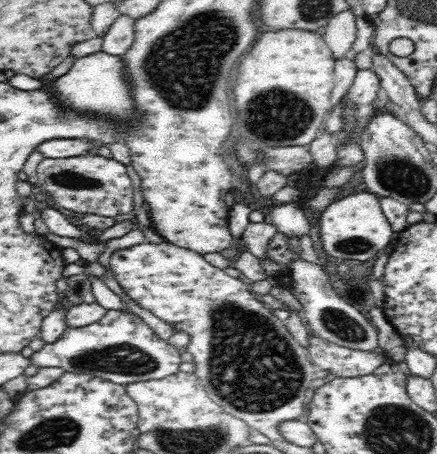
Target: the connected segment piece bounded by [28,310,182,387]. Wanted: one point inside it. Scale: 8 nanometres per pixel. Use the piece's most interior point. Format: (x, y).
(120, 347)

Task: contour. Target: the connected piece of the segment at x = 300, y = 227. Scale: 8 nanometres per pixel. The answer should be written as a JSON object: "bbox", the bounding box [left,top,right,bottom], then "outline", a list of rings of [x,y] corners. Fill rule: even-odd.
{"bbox":[269,203,311,242],"outline":[[[296,203],[281,204],[273,209],[269,217],[277,232],[284,234],[293,242],[297,242],[303,235],[309,235],[311,224],[305,212]]]}

